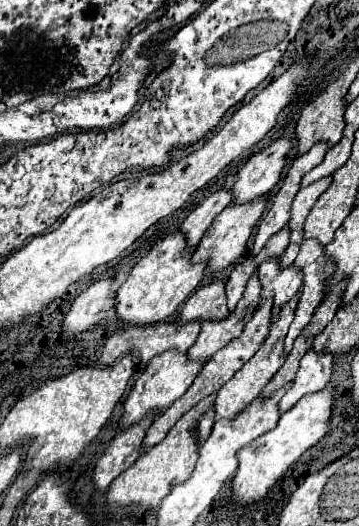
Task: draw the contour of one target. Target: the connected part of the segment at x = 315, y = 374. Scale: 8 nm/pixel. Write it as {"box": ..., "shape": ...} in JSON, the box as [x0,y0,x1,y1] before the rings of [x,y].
{"box":[278,349,332,413],"shape":[[[310,349],[300,361],[300,369],[290,389],[284,393],[284,397],[278,403],[280,413],[286,413],[288,409],[292,409],[304,395],[322,391],[330,381],[330,373],[332,373],[332,357],[330,355],[320,357],[316,351]]]}

